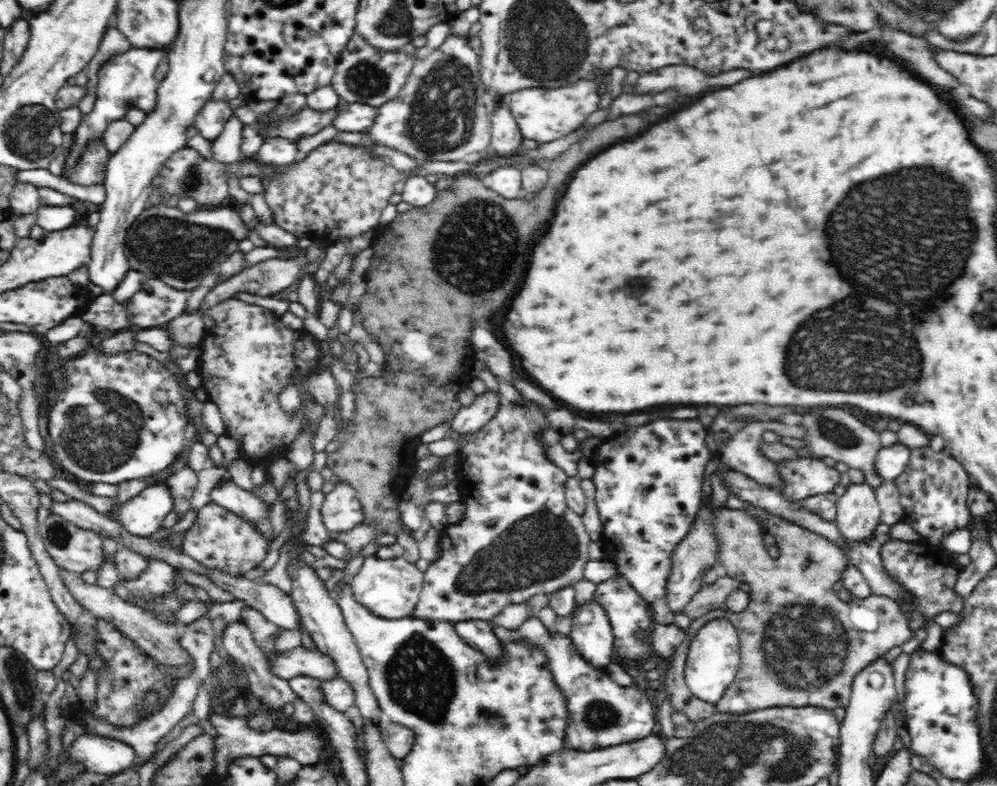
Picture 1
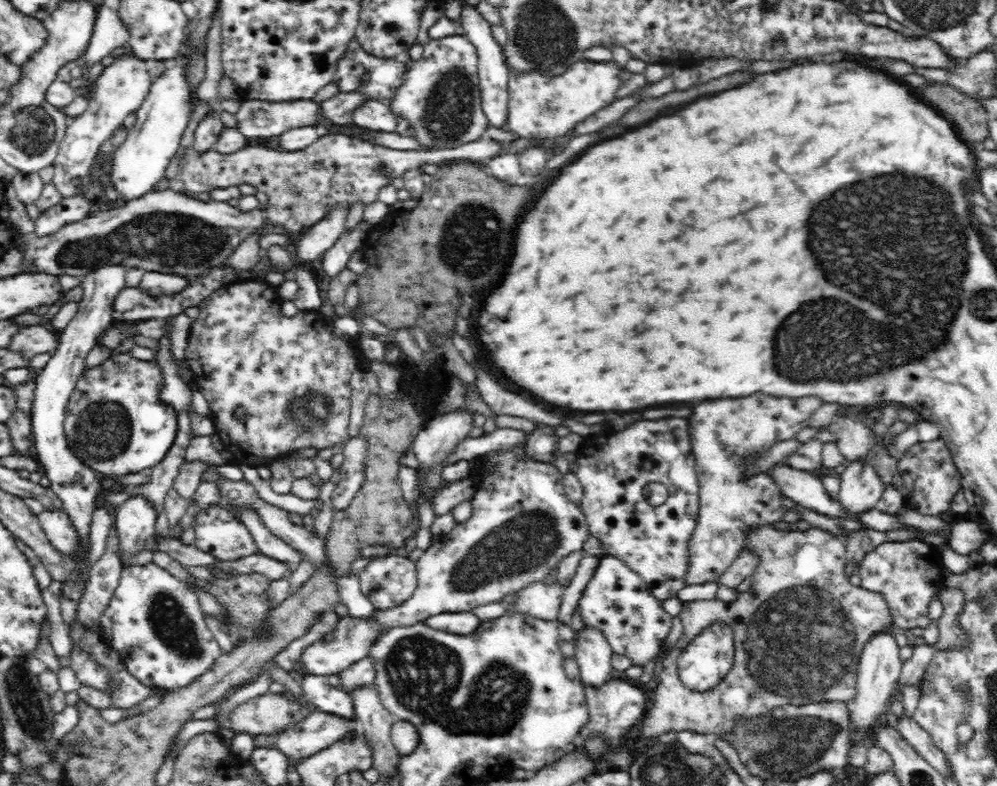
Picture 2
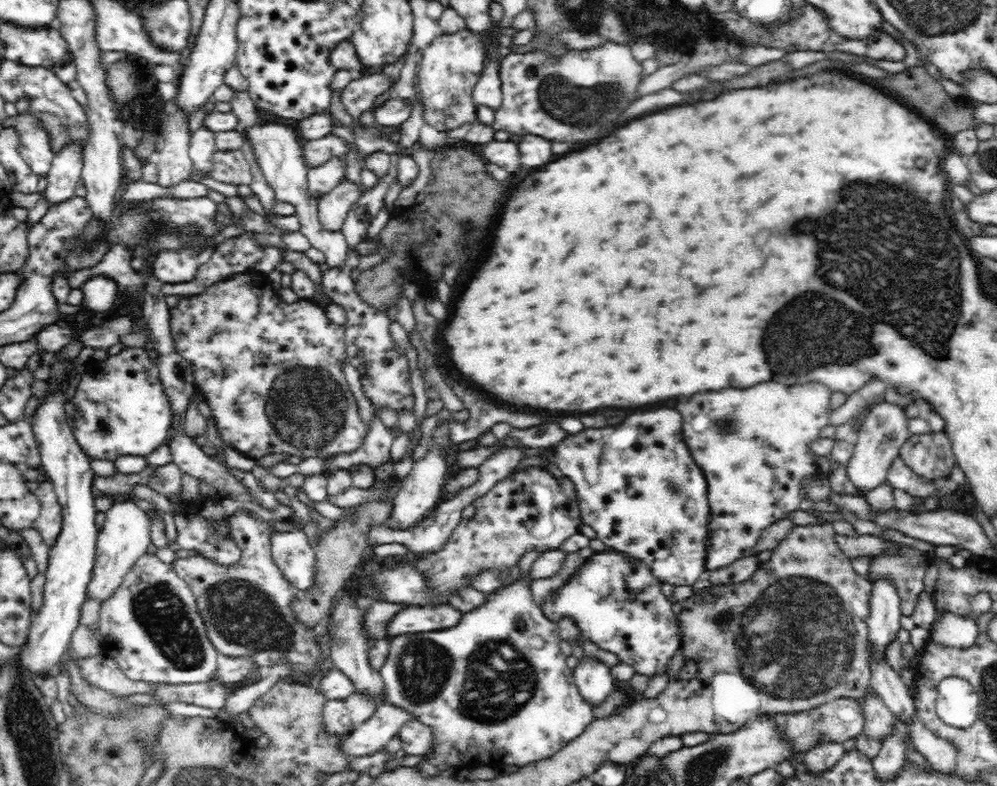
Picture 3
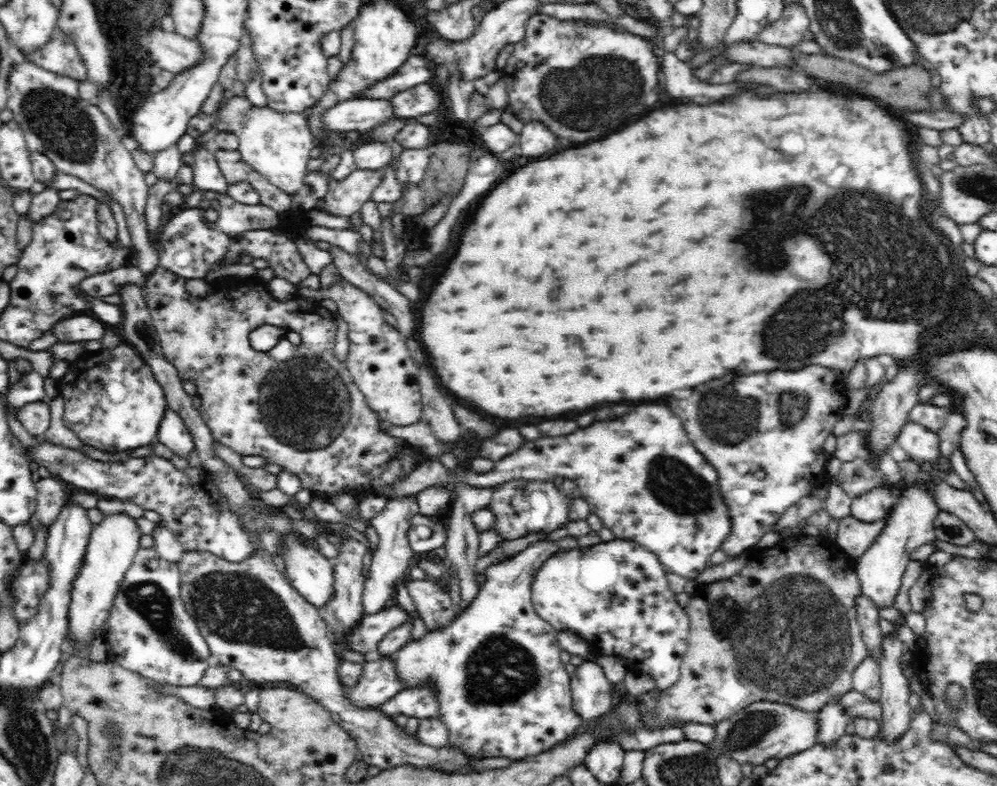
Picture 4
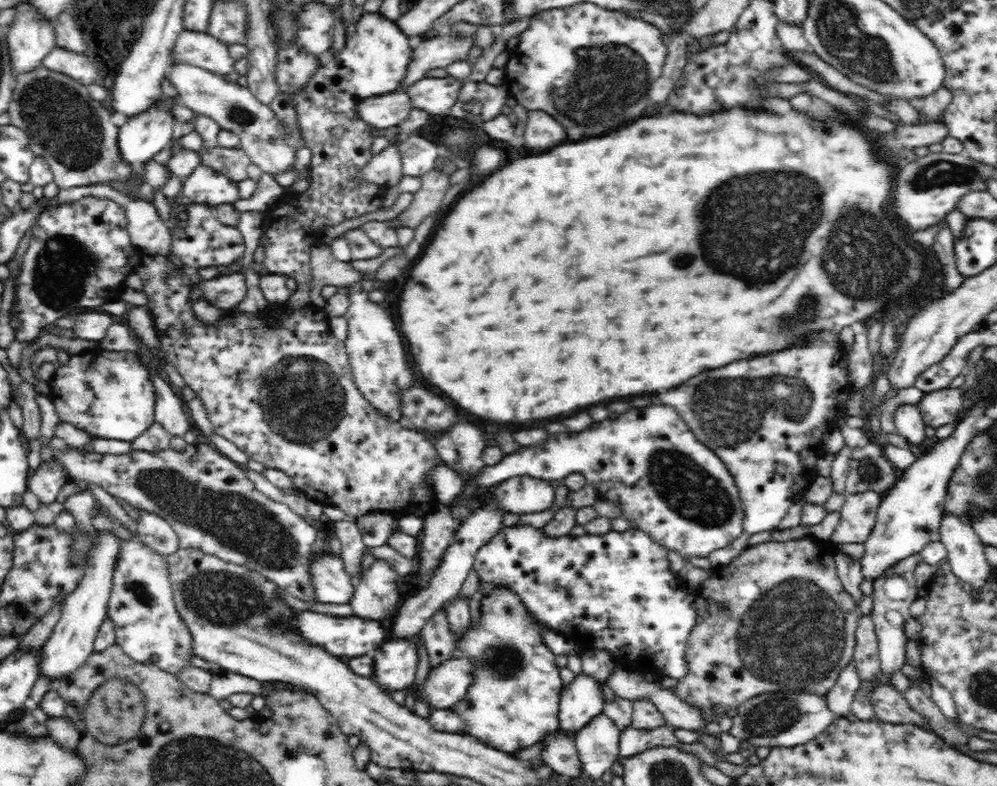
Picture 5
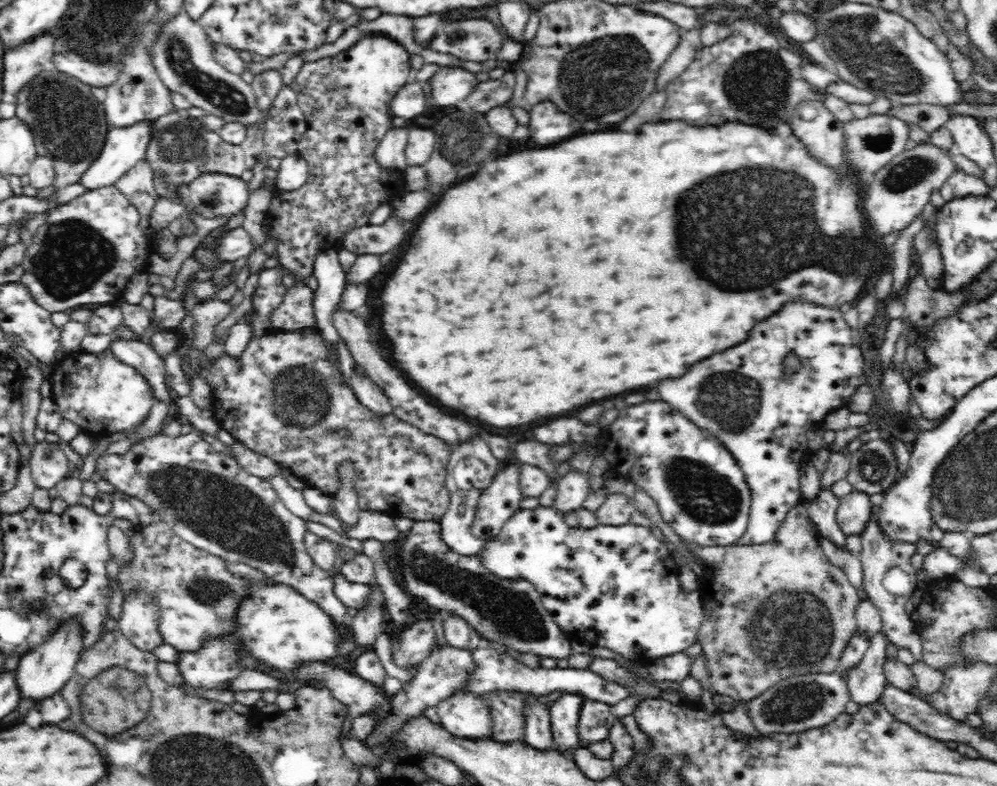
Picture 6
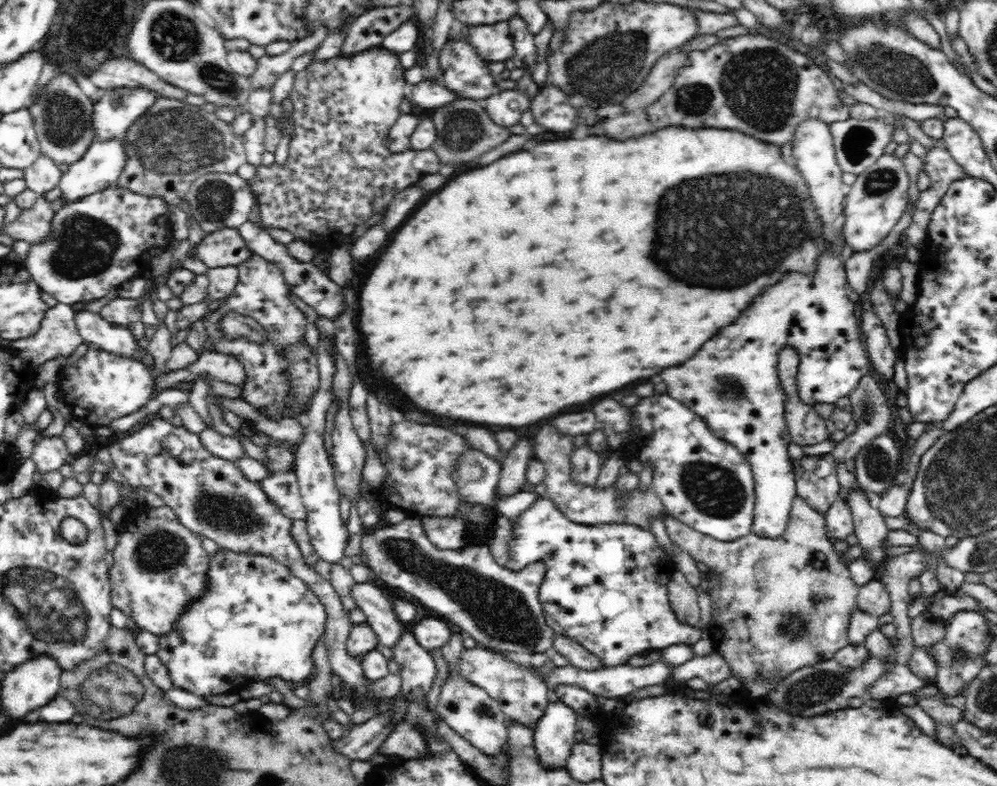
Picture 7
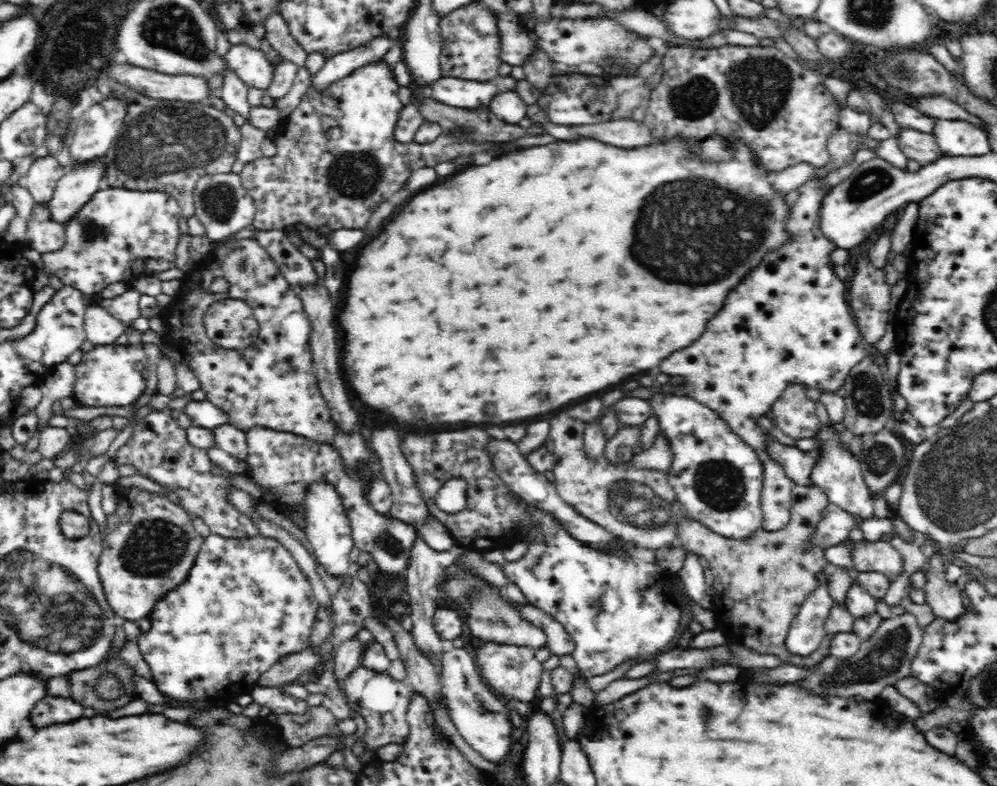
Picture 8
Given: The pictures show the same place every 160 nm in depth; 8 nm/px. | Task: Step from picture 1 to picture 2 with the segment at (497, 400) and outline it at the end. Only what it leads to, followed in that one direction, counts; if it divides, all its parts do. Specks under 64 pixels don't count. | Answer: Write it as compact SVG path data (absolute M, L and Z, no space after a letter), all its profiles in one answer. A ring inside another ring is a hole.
M457 409L451 413L435 414L428 419L409 447L420 463L419 468L424 470L444 463L453 447L470 436L475 427L474 416L466 410Z

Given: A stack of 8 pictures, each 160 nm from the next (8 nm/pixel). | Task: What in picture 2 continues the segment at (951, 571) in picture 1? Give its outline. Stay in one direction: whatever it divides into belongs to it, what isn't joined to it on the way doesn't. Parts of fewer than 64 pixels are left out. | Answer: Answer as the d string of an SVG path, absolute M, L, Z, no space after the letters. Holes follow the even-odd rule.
M918 539L884 542L866 554L859 566L861 587L885 596L898 628L924 628L929 622L928 606L942 590L943 563L938 548Z

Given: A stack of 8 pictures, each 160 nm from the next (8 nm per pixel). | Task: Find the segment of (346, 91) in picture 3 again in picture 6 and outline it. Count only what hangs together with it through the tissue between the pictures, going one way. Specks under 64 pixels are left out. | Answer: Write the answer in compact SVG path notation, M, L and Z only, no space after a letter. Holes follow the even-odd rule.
M462 19L444 23L444 30L436 34L426 47L461 60L486 62L495 60L502 50L504 35L490 20Z

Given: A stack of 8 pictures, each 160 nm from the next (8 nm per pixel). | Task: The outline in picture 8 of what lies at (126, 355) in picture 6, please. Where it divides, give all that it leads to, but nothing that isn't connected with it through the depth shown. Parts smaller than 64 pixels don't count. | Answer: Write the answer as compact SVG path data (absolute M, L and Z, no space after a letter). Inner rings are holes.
M89 305L84 316L85 335L94 345L112 344L124 334L126 327L102 305Z

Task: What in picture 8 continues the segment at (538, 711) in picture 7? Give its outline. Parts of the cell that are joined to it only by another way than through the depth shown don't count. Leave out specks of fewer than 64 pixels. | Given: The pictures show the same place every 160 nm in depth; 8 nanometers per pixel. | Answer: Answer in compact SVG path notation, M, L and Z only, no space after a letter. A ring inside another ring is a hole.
M488 642L475 650L478 671L484 682L505 702L514 699L531 706L541 698L538 694L542 664L535 656L535 649L528 645Z

